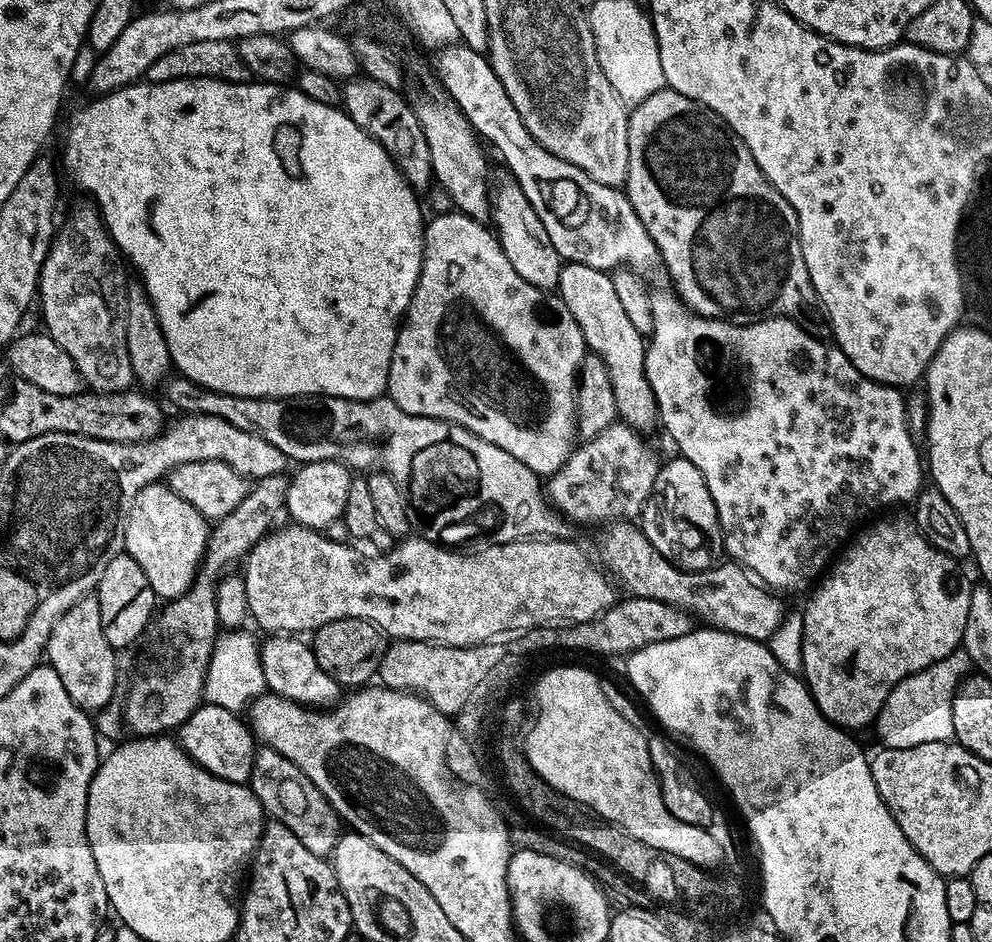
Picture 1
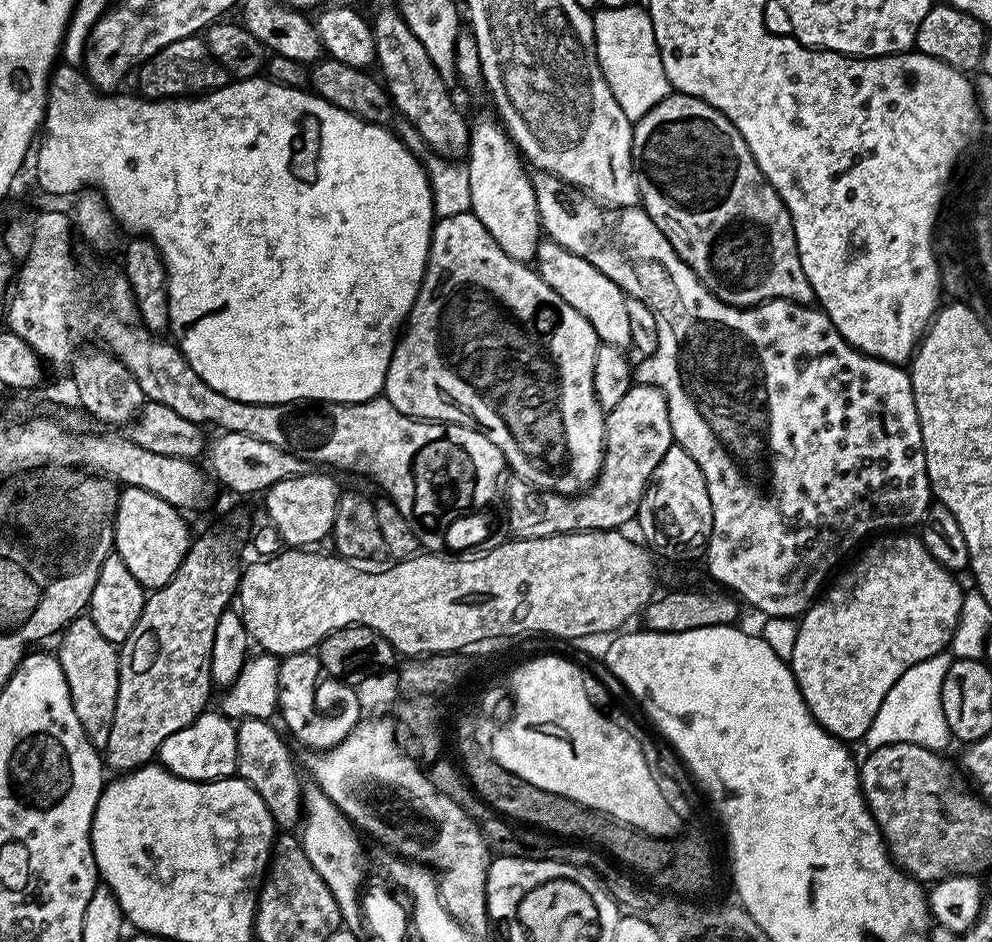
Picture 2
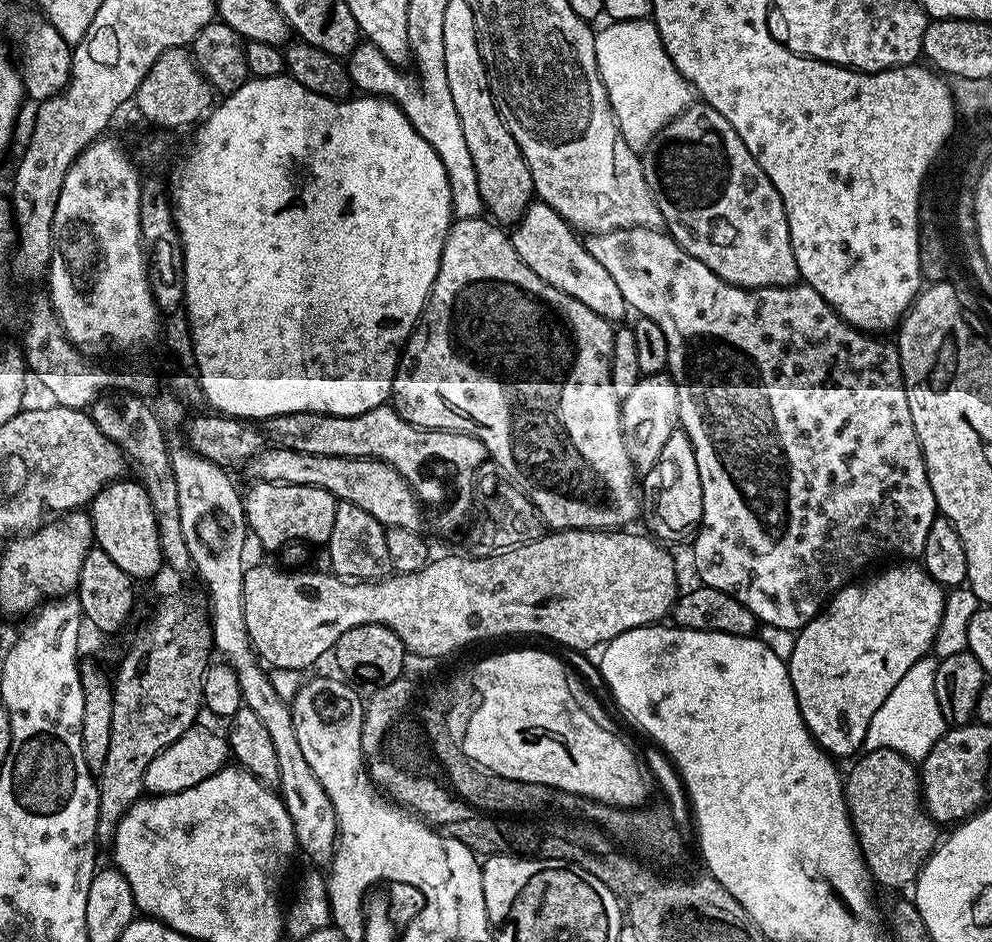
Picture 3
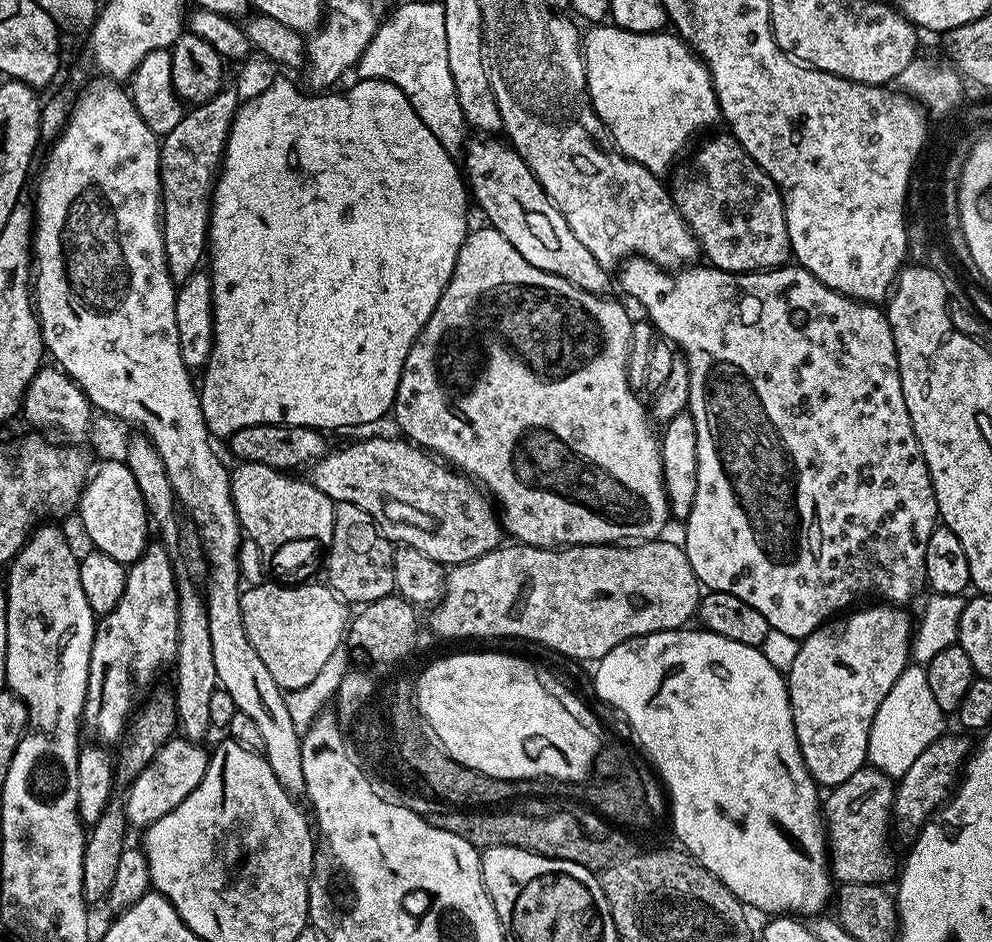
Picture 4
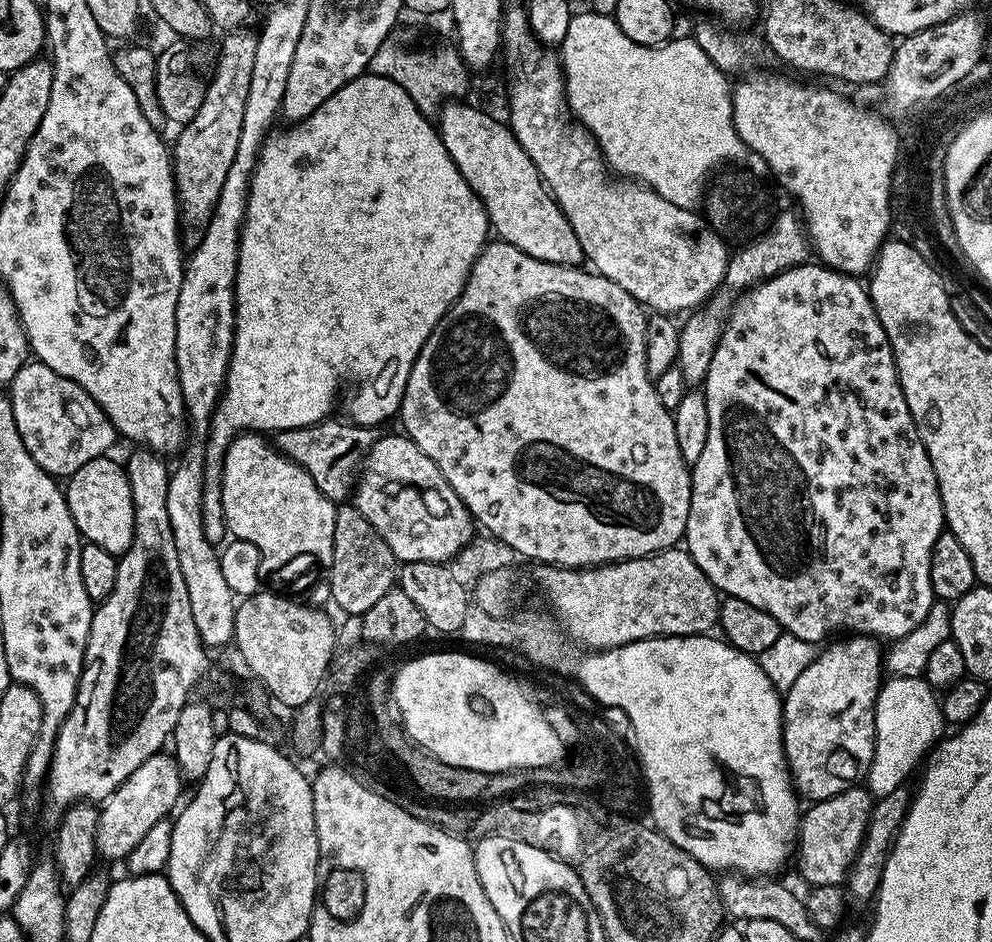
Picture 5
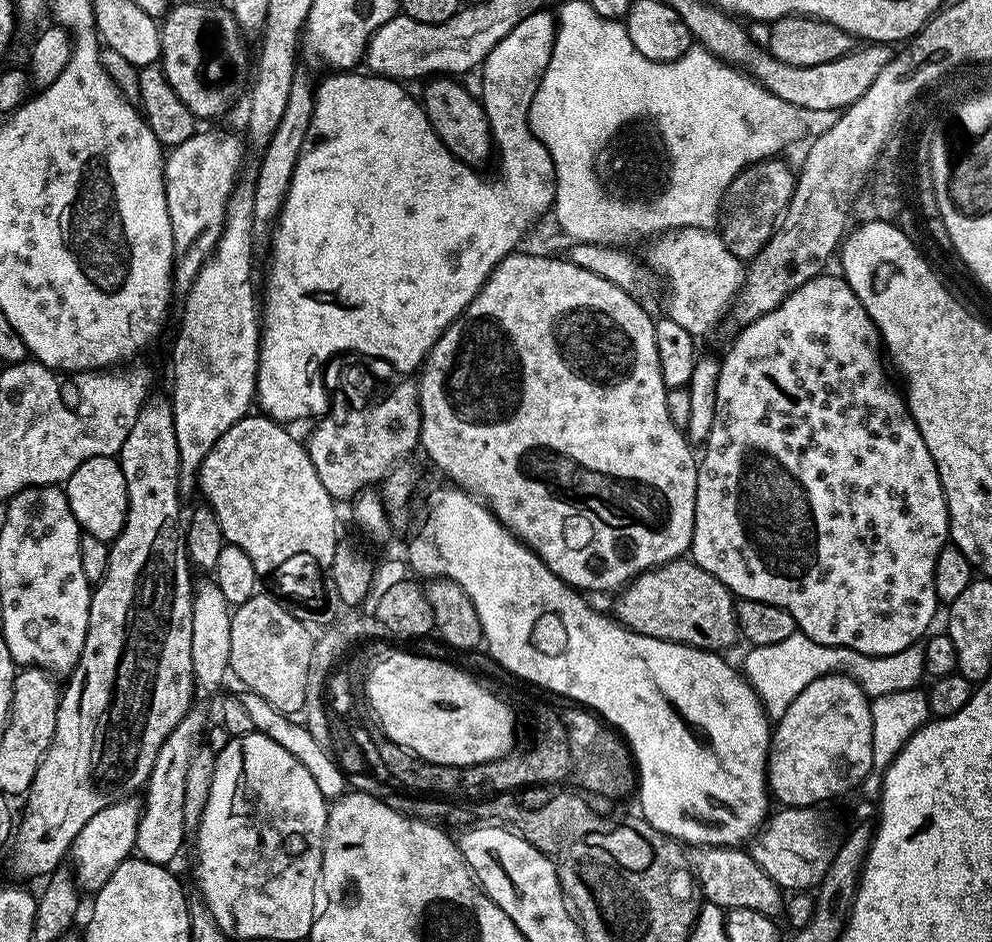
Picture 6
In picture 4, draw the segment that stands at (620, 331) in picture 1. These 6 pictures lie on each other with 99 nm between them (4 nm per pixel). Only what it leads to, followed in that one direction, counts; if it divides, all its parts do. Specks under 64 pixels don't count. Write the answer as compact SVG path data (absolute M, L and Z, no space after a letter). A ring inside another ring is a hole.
M488 134L479 138L481 140L472 138L467 141L462 153L462 172L475 207L477 204L488 219L485 221L497 228L502 238L506 238L506 242L510 242L510 246L530 262L530 266L566 278L566 282L587 292L607 293L609 269L603 268L598 258L594 258L594 254L574 238L574 230L566 226L566 218L553 206L552 199L546 190L542 190L530 166L526 166L515 148L503 139Z

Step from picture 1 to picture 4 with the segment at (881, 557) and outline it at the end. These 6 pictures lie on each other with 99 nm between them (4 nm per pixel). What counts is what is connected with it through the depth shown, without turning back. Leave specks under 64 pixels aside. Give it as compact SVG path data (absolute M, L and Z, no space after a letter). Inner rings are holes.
M872 602L833 619L831 623L825 622L800 641L798 658L794 658L794 662L786 670L788 697L798 746L810 774L821 789L834 789L846 782L850 774L865 767L874 714L878 714L882 698L890 694L890 686L898 682L898 674L902 674L902 670L910 663L914 620L904 611L903 607L887 602Z

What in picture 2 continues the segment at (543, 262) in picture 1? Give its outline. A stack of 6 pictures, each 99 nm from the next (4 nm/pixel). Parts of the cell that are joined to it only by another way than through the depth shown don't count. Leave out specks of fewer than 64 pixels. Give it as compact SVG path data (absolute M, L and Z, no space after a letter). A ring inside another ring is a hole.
M489 116L482 117L470 128L466 167L470 178L472 213L482 226L486 226L490 238L510 254L510 258L528 264L535 261L542 239L538 198L534 198L532 177L529 169L524 169L526 164L519 149L504 126Z

